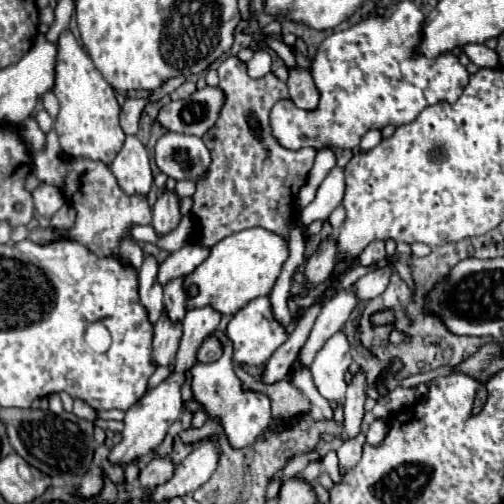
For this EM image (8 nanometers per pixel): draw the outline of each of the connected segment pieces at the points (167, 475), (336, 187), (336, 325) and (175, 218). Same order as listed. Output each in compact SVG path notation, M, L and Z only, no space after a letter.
M153 458L147 466L141 468L139 482L141 486L153 490L159 484L169 482L173 478L173 470L175 470L175 464L169 458Z
M335 166L327 178L321 182L315 200L303 208L301 220L305 226L309 226L313 220L327 220L329 214L341 204L345 194L345 182L343 182L343 170Z
M349 288L349 290L339 290L337 294L333 294L321 308L313 330L305 342L305 346L299 352L299 360L309 366L313 362L313 352L317 352L317 348L321 348L321 344L325 344L325 340L329 336L333 336L333 332L339 332L341 326L349 320L351 310L357 306L359 298L357 294Z
M165 190L159 200L153 206L153 222L151 226L155 228L157 234L167 234L173 228L177 228L181 220L181 212L179 212L179 196L175 192Z

